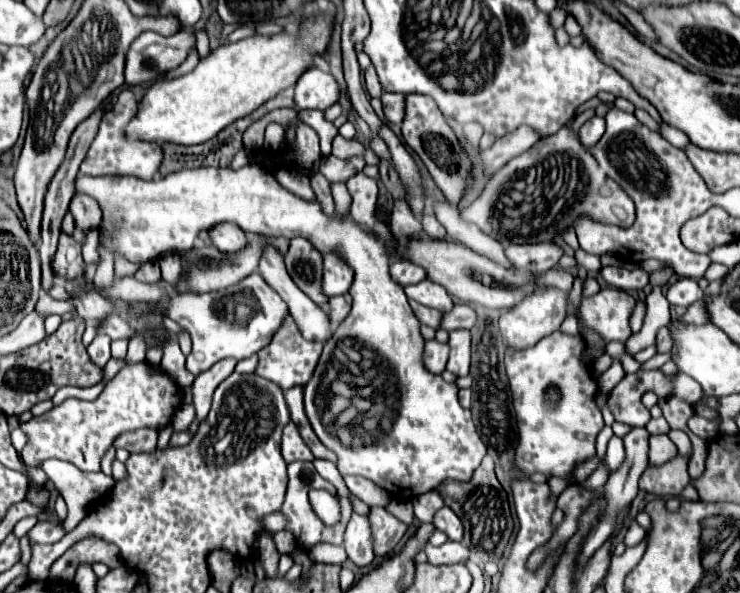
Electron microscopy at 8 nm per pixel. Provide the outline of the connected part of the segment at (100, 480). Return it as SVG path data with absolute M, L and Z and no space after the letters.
M46 460L42 462L42 470L48 474L68 504L68 516L64 520L66 532L70 532L84 518L84 508L92 500L116 486L116 480L112 476L106 476L102 472L86 474L80 472L74 464L62 460Z

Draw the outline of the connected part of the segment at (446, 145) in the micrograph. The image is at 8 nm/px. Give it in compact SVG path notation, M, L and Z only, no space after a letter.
M406 94L406 116L402 122L402 138L404 138L406 146L410 146L420 156L420 160L428 168L430 176L434 178L436 186L442 190L446 200L458 204L458 200L462 198L462 192L466 188L470 158L460 148L454 132L446 124L436 102L430 96L422 96L422 98L420 96L422 94Z

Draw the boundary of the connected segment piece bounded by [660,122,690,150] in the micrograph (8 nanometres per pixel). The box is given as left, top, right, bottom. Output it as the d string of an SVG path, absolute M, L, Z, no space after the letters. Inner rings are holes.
M662 122L660 124L660 134L666 138L666 140L670 140L676 148L686 148L688 144L690 144L690 140L688 140L688 136L682 132L682 130L678 130L678 128L672 128L670 124L666 124L666 122Z

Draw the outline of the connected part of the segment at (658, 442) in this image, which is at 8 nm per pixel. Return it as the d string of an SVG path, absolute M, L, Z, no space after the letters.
M662 434L662 436L650 436L650 466L658 468L664 462L672 460L676 456L676 446L672 444L672 440Z

